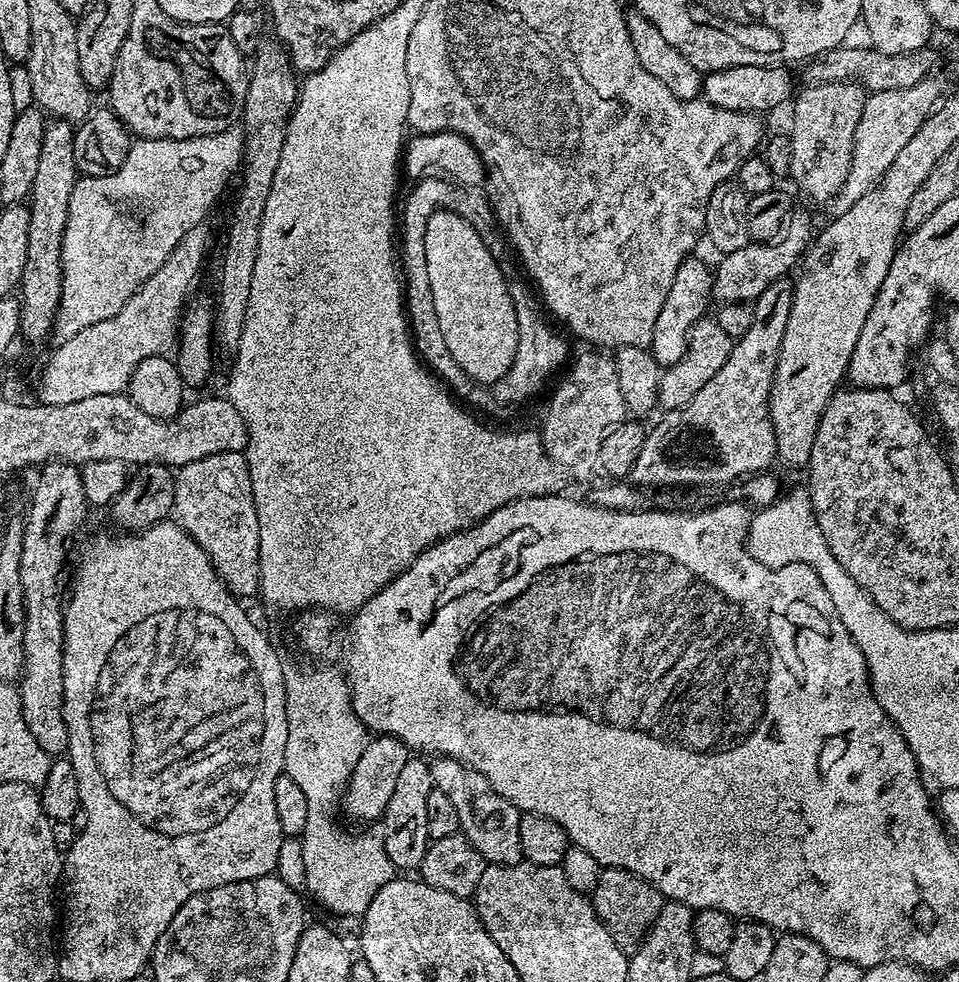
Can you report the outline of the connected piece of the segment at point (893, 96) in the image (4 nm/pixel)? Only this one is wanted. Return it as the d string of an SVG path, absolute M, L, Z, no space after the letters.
M929 78L902 90L882 90L869 95L862 110L862 118L858 122L850 174L846 174L846 182L842 182L838 194L830 201L833 217L846 214L846 210L850 210L850 206L854 206L858 198L874 190L886 170L890 170L890 162L894 162L906 142L910 142L914 134L918 134L918 126L922 126L922 122L926 122L929 114L941 103L940 84L936 80L938 79Z

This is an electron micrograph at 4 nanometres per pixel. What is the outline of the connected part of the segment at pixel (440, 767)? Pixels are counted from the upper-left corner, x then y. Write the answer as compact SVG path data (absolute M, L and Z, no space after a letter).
M448 756L433 759L430 767L434 787L442 790L442 794L450 798L454 810L458 810L460 832L474 846L474 850L478 850L488 864L521 863L518 838L518 822L522 815L520 809L495 792L478 768L471 768Z

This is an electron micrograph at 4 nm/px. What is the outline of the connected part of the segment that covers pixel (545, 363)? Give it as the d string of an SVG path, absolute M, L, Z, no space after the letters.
M514 278L508 280L508 293L512 296L518 318L518 348L514 350L514 360L510 362L510 368L506 370L506 374L502 374L498 382L490 385L493 398L500 404L520 404L523 400L538 395L543 390L544 383L556 371L559 373L569 359L567 342L544 321L545 313L538 307L538 300L533 289L527 283L525 284Z

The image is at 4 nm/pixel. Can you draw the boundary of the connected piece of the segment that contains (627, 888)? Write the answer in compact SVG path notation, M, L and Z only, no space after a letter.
M604 868L597 880L596 888L590 893L590 899L598 918L606 926L610 938L625 954L635 952L644 940L658 910L666 902L665 897L653 884L646 882L638 874L621 868Z

